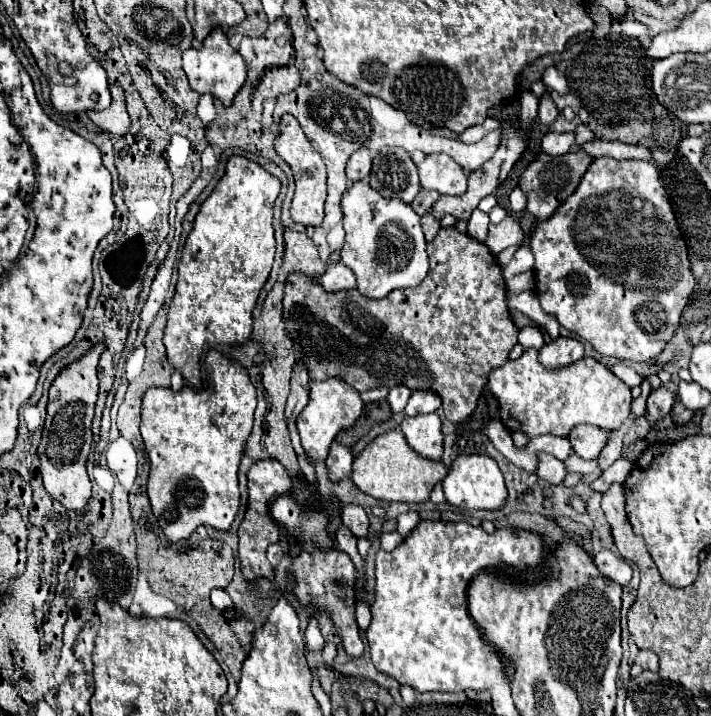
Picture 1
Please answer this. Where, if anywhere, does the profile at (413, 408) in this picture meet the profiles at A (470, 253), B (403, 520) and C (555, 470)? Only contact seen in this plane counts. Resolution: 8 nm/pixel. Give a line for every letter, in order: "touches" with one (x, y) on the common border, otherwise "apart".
A: touches (431, 391)
B: apart
C: apart

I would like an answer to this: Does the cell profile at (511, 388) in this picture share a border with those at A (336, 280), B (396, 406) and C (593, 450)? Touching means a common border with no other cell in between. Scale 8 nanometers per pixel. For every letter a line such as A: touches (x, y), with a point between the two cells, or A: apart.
A: apart
B: apart
C: touches (587, 423)

